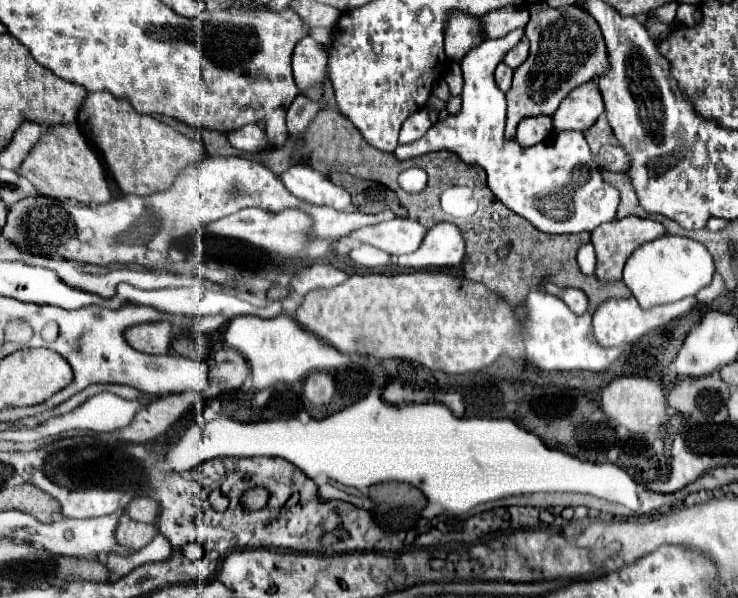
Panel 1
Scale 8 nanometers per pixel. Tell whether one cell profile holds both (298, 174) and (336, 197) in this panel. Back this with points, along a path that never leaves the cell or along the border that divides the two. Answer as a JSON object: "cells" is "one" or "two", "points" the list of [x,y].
{"cells":"one","points":[[316,184]]}

